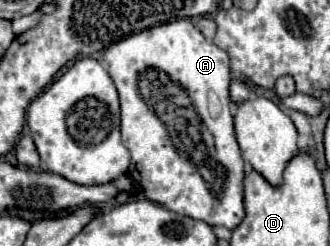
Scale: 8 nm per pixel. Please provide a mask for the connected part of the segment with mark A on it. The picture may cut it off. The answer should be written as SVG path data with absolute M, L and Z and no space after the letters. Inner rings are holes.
M203 16L196 18L183 17L175 18L171 22L147 28L143 32L137 32L117 44L111 44L109 48L105 48L103 52L103 60L107 64L107 72L111 76L111 80L117 86L119 92L119 100L121 100L121 138L123 144L129 148L131 152L131 178L135 182L141 184L141 190L145 194L145 198L149 198L155 204L165 206L167 210L173 210L177 214L195 218L195 220L203 220L209 226L225 226L229 230L233 230L245 216L243 210L243 158L239 154L239 146L235 140L235 132L233 132L233 116L231 116L231 96L229 96L229 86L231 82L230 59L224 50L221 50L213 42L207 42L205 36L199 32L197 22ZM147 68L159 68L165 70L173 80L177 80L189 94L195 106L197 114L201 117L201 134L203 142L207 144L207 150L211 152L211 160L215 160L219 166L217 170L209 170L209 176L205 178L201 174L201 170L187 170L187 158L181 158L177 154L177 150L173 148L171 138L165 138L165 124L159 122L159 118L149 118L149 112L143 112L143 104L137 92L137 76L141 70Z

